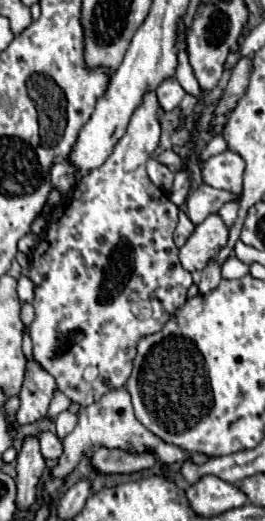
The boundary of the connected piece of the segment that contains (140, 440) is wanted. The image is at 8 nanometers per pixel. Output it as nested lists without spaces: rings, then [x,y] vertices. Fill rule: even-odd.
[[[112,389],[106,395],[102,395],[96,403],[84,407],[82,411],[78,411],[78,425],[74,427],[74,431],[64,439],[64,453],[62,459],[58,459],[58,465],[52,471],[52,481],[46,483],[46,493],[50,497],[56,497],[58,487],[62,483],[62,479],[72,473],[72,469],[78,465],[78,461],[98,449],[98,447],[106,447],[106,449],[122,449],[128,453],[154,453],[162,463],[184,463],[188,459],[192,459],[196,465],[206,463],[210,457],[202,455],[202,453],[188,453],[172,443],[162,441],[160,437],[156,437],[154,433],[150,433],[142,423],[138,423],[138,419],[134,417],[134,409],[130,403],[130,395],[126,389]]]

